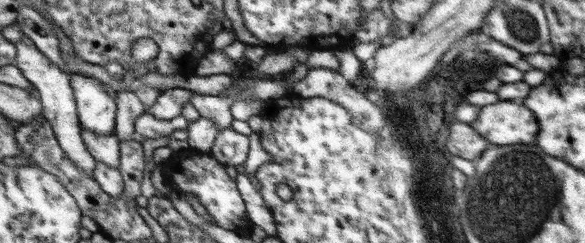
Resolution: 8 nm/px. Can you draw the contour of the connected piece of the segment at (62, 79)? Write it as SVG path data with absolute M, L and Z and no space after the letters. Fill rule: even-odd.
M23 32L23 37L17 43L17 47L19 51L17 66L23 70L25 77L39 89L39 94L45 104L45 115L54 128L61 146L68 154L68 157L71 157L73 161L78 163L80 168L85 169L94 177L94 172L99 162L91 154L90 147L86 145L82 135L78 96L72 85L72 75L69 72L65 72L59 64L53 62L46 53L43 53L37 47L36 41L29 37L27 33Z

